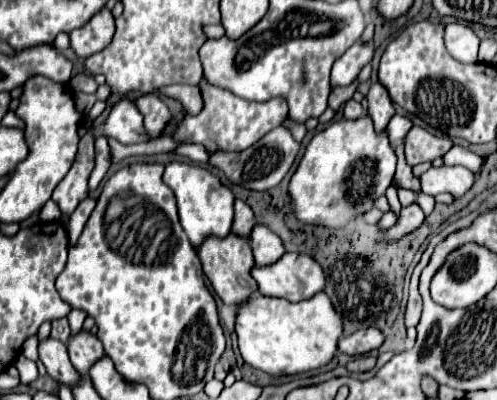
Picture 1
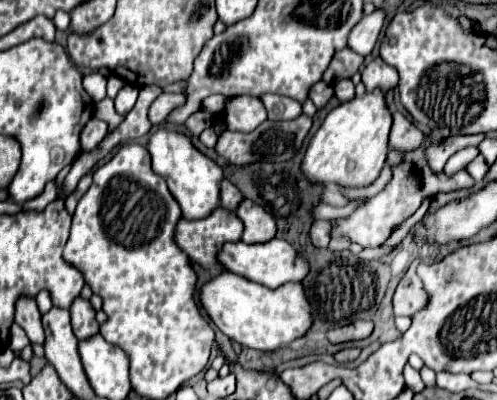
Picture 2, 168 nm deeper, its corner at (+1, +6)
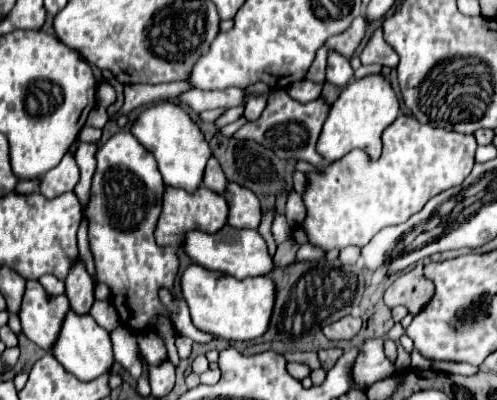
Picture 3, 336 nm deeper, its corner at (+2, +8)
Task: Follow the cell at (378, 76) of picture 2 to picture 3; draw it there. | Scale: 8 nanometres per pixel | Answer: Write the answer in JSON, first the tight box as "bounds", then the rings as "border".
{"bounds":[361,28,397,68],"border":[[[381,28],[375,30],[375,34],[373,34],[371,40],[369,40],[369,44],[367,44],[365,50],[361,52],[361,62],[363,62],[365,66],[369,66],[369,64],[379,64],[379,66],[397,68],[397,54],[395,54],[395,50],[391,50],[391,46],[383,40]]]}

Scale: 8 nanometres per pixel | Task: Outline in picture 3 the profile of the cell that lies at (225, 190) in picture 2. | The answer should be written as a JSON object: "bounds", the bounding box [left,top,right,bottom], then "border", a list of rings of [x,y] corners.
{"bounds":[203,158,227,194],"border":[[[213,158],[211,162],[207,162],[207,172],[205,172],[205,178],[203,178],[203,186],[207,186],[209,190],[217,192],[217,194],[225,194],[227,190],[227,178],[219,166],[219,162]]]}

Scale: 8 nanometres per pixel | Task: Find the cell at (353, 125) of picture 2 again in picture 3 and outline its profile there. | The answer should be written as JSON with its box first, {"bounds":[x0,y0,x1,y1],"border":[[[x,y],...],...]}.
{"bounds":[317,74,399,164],"border":[[[383,74],[353,80],[331,106],[329,116],[323,124],[323,132],[317,140],[317,152],[323,156],[327,164],[341,160],[355,148],[365,150],[367,156],[375,160],[381,156],[381,134],[397,116],[399,116],[399,102],[389,80]]]}

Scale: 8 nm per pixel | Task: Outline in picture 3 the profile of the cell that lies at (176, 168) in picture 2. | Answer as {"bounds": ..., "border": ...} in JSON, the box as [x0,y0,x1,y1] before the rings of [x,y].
{"bounds":[131,102,211,192],"border":[[[159,102],[155,106],[149,106],[139,116],[139,120],[131,124],[131,132],[155,156],[159,172],[167,186],[195,192],[203,184],[203,172],[205,172],[207,160],[211,158],[211,150],[199,126],[177,104]]]}

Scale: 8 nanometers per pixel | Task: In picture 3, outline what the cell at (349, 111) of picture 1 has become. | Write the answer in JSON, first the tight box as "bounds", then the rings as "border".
{"bounds":[327,54,353,88],"border":[[[331,54],[327,60],[327,82],[345,88],[351,80],[353,80],[353,70],[349,66],[349,60],[339,54]]]}

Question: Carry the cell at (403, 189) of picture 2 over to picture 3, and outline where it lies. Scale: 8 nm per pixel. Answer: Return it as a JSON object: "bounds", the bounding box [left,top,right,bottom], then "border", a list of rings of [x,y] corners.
{"bounds":[303,116,475,250],"border":[[[399,116],[385,130],[385,148],[379,160],[371,162],[363,150],[355,150],[347,154],[343,160],[327,166],[323,172],[307,174],[309,188],[303,196],[307,206],[305,230],[311,244],[317,244],[325,250],[345,248],[345,246],[365,246],[369,240],[383,228],[405,222],[411,214],[419,212],[423,204],[453,186],[463,184],[463,180],[471,174],[473,158],[475,158],[475,138],[471,134],[459,132],[443,132],[439,128],[431,128],[427,124],[419,124],[413,116]]]}

